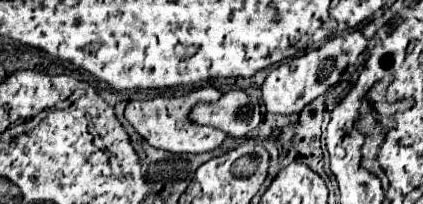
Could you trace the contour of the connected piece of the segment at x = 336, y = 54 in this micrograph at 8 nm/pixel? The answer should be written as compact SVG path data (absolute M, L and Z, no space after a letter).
M356 30L346 36L336 36L336 38L328 40L326 44L322 44L320 48L316 48L304 56L290 58L290 60L282 62L280 66L276 66L262 84L262 100L264 100L266 110L272 114L300 112L306 104L310 104L314 98L322 96L330 86L334 86L340 80L346 66L366 50L368 40L370 38L362 30Z

